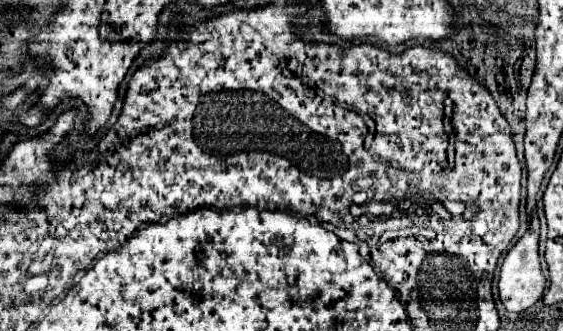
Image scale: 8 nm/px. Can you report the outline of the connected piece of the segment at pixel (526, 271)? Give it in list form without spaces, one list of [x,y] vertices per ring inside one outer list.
[[[533,221],[533,223],[535,225],[527,229],[525,237],[521,237],[505,255],[499,271],[499,299],[507,311],[515,311],[515,313],[525,311],[533,303],[537,303],[537,299],[541,299],[545,289],[545,275],[539,263],[539,221]]]

